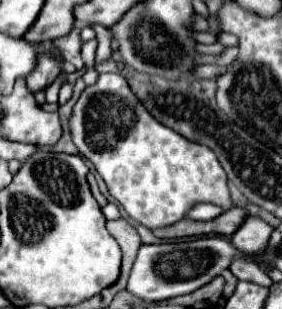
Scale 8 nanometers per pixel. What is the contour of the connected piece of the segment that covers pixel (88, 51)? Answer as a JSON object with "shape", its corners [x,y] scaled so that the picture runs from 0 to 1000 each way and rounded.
{"shape":[[[312,129],[291,142],[291,194],[298,194],[298,214],[305,220],[333,220],[333,175],[340,175],[340,149],[348,149],[348,129]]]}

